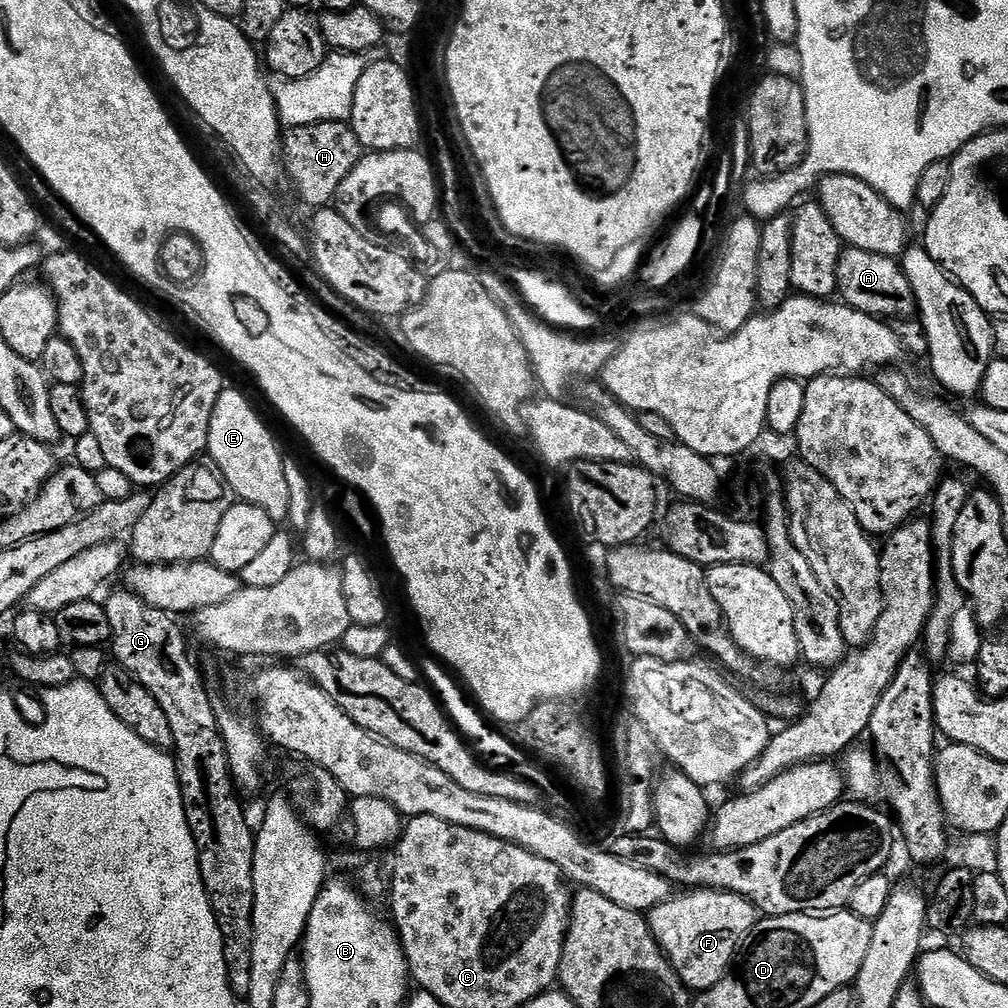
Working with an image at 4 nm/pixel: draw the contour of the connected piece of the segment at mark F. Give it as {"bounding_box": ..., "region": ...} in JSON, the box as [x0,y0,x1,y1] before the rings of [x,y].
{"bounding_box":[646,888,758,994],"region":[[[694,888],[654,906],[646,919],[678,978],[682,978],[689,990],[699,994],[728,975],[745,936],[756,925],[758,913],[749,900],[733,892]]]}

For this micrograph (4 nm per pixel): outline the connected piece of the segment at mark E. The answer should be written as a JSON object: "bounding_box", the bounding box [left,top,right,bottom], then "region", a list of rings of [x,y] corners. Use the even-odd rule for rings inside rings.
{"bounding_box":[206,386,290,521],"region":[[[232,386],[225,387],[214,406],[206,452],[207,455],[212,455],[211,463],[223,476],[224,483],[243,503],[266,510],[266,514],[270,514],[274,521],[287,521],[290,488],[283,468],[285,457],[280,454],[280,448],[276,445],[271,430],[264,425],[263,418],[252,409],[251,402]]]}

